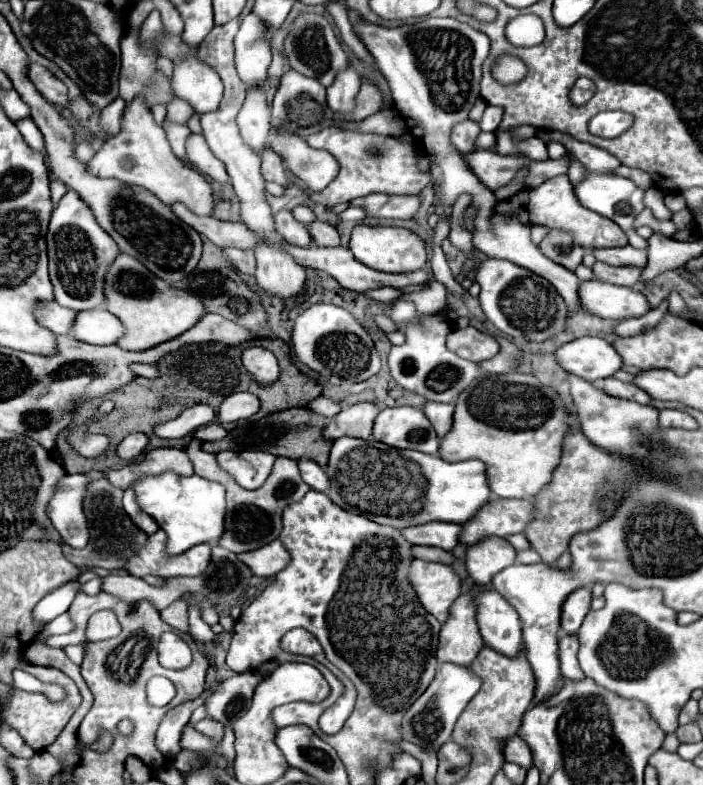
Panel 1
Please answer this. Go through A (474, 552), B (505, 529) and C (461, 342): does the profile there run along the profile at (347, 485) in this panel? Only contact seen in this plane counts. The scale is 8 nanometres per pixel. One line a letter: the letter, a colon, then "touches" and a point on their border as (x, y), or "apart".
A: apart
B: touches (477, 510)
C: apart

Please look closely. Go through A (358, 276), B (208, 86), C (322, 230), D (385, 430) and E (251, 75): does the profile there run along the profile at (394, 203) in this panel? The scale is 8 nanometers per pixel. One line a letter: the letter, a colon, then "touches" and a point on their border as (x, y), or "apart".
A: apart
B: apart
C: apart
D: apart
E: apart

